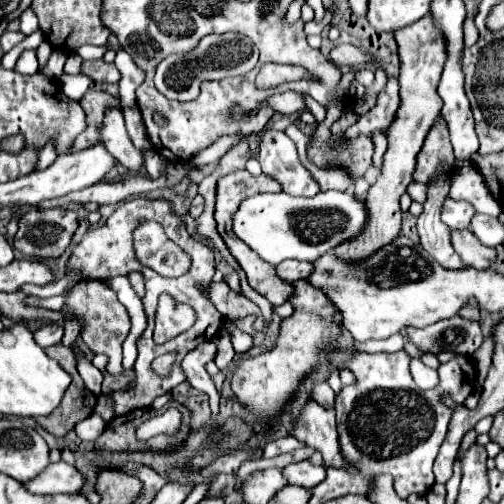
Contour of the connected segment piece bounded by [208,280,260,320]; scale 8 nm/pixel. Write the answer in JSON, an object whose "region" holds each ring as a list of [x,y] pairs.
{"region":[[[212,282],[208,286],[208,298],[216,306],[216,310],[226,318],[226,320],[236,320],[244,318],[250,314],[260,314],[258,306],[244,298],[240,292],[234,292],[228,288],[228,284],[222,282]]]}

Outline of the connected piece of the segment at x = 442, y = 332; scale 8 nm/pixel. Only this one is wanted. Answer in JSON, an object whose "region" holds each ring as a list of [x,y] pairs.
{"region":[[[452,316],[426,328],[408,328],[408,338],[420,352],[436,354],[438,350],[448,350],[462,356],[472,356],[484,342],[480,322],[462,316]]]}

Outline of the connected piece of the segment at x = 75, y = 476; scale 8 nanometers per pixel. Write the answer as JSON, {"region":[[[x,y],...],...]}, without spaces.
{"region":[[[64,460],[46,466],[46,472],[42,476],[34,476],[34,480],[28,480],[24,488],[34,494],[74,494],[80,492],[84,486],[82,474],[68,466]]]}

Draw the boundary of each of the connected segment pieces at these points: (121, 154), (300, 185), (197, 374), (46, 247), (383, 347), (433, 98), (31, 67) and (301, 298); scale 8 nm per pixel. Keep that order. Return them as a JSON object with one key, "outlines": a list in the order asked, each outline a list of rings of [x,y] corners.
{"outlines":[[[[120,110],[106,112],[104,118],[104,130],[102,130],[102,142],[106,150],[130,172],[138,174],[144,168],[144,156],[140,150],[136,150],[128,138],[124,118]]],[[[268,130],[260,140],[262,172],[276,178],[292,196],[314,196],[320,192],[308,170],[300,164],[294,142],[278,130]]],[[[202,342],[182,362],[182,368],[186,370],[186,380],[192,384],[192,388],[198,388],[200,392],[206,392],[210,396],[212,416],[219,413],[220,394],[216,392],[214,382],[206,372],[206,364],[210,360],[214,360],[214,356],[216,356],[216,344],[214,342]]],[[[72,208],[30,210],[22,214],[14,248],[24,256],[42,260],[60,258],[78,228],[78,214]]],[[[394,334],[390,338],[384,340],[368,340],[368,342],[356,342],[354,340],[354,350],[356,352],[398,352],[404,348],[404,336],[402,334]]],[[[424,16],[422,20],[416,20],[414,24],[408,24],[406,28],[400,28],[394,32],[394,38],[400,46],[400,106],[398,116],[394,118],[394,124],[390,124],[388,132],[388,150],[384,154],[382,172],[378,180],[370,186],[366,194],[366,228],[362,228],[360,236],[354,236],[354,240],[346,240],[346,244],[340,244],[334,252],[346,260],[360,260],[376,252],[378,248],[386,246],[394,236],[400,232],[402,212],[400,212],[400,196],[406,192],[408,184],[412,182],[412,172],[416,168],[416,154],[422,148],[422,142],[440,116],[442,98],[436,92],[442,66],[446,62],[446,46],[440,32],[434,28],[432,18]]],[[[24,50],[20,54],[14,70],[24,72],[24,74],[36,74],[38,72],[38,56],[36,56],[36,50]]],[[[306,280],[294,284],[294,292],[290,294],[288,302],[296,308],[296,312],[280,324],[280,338],[276,348],[256,358],[246,358],[232,378],[232,390],[236,392],[238,400],[246,404],[260,420],[270,420],[272,416],[280,414],[300,378],[316,366],[320,354],[326,352],[326,344],[332,342],[342,330],[334,306],[318,288],[310,286]]]]}

